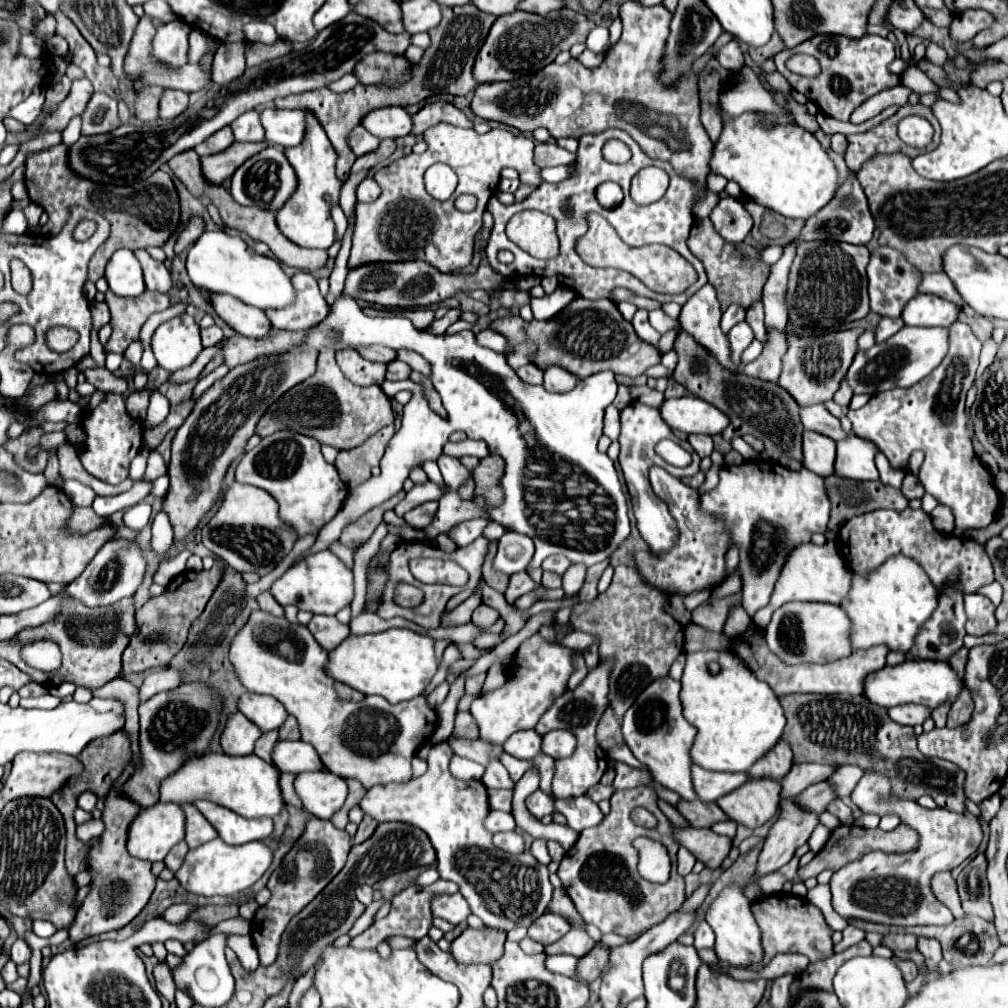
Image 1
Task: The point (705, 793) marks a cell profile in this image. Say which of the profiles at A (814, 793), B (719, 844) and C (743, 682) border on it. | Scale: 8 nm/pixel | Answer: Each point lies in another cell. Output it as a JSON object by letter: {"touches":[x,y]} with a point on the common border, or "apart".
{"A":"apart","B":"apart","C":{"touches":[719,771]}}

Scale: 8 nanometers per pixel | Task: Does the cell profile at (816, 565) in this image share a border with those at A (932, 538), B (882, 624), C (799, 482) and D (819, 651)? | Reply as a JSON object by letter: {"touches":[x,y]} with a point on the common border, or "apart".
{"A":{"touches":[844,558]},"B":{"touches":[849,589]},"C":{"touches":[778,576]},"D":{"touches":[799,600]}}

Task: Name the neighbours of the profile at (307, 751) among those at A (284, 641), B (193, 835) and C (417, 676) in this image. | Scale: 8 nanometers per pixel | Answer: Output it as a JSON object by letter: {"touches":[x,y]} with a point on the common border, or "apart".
{"A":{"touches":[315,750]},"B":"apart","C":"apart"}

